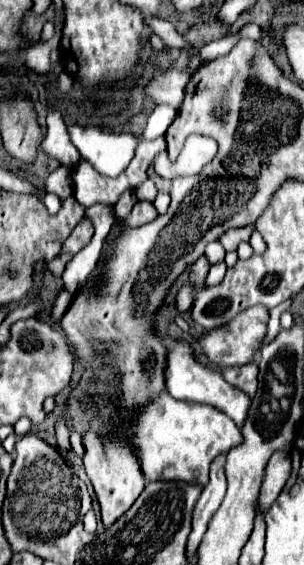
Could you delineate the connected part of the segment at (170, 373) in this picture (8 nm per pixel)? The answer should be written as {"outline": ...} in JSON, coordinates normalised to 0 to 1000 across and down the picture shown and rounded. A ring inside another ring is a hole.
{"outline":[[[579,607],[579,614],[553,621],[546,685],[553,685],[553,696],[572,706],[638,710],[638,713],[678,713],[678,717],[697,717],[697,720],[737,727],[783,756],[796,756],[803,745],[809,745],[809,738],[816,738],[822,703],[803,692],[789,692],[789,688],[763,685],[757,678],[743,678],[737,667],[717,657],[691,657],[664,642],[651,642],[638,635],[638,628],[632,628],[632,618],[612,607]]]}

